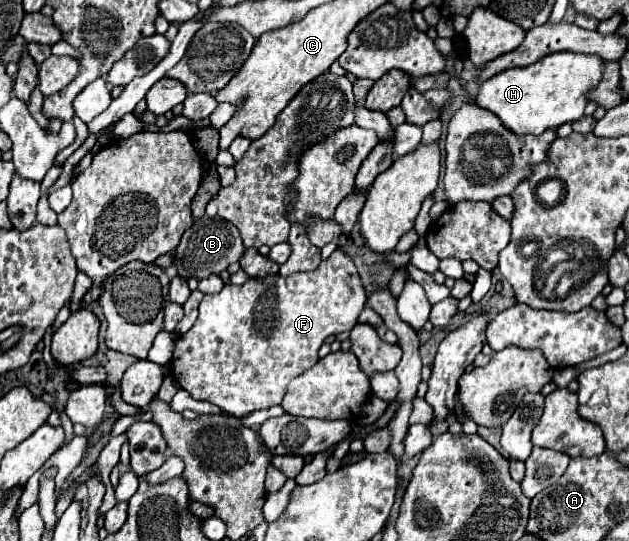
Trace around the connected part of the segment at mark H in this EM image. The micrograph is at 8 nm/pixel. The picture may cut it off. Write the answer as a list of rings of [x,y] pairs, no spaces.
[[[571,51],[551,53],[529,67],[515,67],[487,79],[475,97],[475,105],[497,115],[499,121],[519,137],[541,135],[547,129],[581,119],[587,105],[587,91],[601,81],[601,71],[603,61],[597,55]]]

